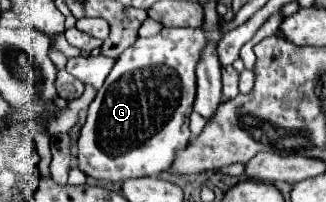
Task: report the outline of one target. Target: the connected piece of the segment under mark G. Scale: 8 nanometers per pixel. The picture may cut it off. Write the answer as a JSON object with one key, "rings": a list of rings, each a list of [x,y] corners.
{"rings":[[[164,27],[154,37],[138,37],[112,67],[98,97],[90,103],[78,139],[78,169],[108,183],[168,171],[172,155],[190,139],[188,117],[196,97],[196,63],[204,49],[202,27]]]}

